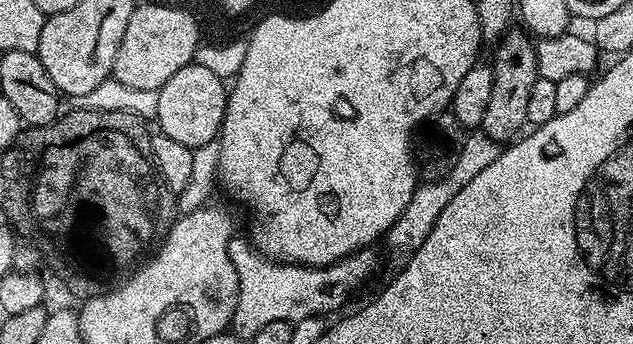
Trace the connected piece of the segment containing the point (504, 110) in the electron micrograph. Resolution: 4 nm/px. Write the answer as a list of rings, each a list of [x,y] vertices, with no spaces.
[[[513,26],[496,41],[495,47],[497,53],[494,54],[493,60],[491,59],[493,69],[491,102],[487,102],[487,114],[483,114],[480,131],[491,140],[509,142],[522,131],[520,128],[526,127],[527,124],[527,102],[531,95],[531,86],[535,86],[539,78],[537,46],[534,37],[528,31]]]

